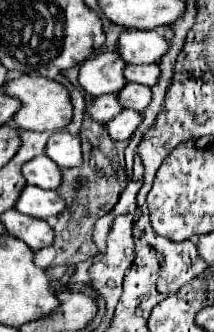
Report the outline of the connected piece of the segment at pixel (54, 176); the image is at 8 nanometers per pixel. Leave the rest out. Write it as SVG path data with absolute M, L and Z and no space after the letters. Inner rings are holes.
M40 155L40 157L32 159L32 161L28 161L22 167L22 173L24 173L28 185L36 185L36 187L42 187L42 189L56 189L56 187L60 187L62 171L46 155Z

